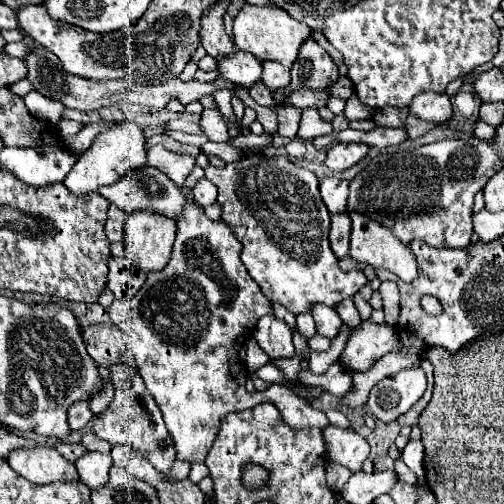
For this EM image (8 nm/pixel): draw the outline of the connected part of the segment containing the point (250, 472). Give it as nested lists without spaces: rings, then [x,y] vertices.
[[[245,466],[243,482],[247,488],[261,488],[267,480],[267,470],[261,466]]]

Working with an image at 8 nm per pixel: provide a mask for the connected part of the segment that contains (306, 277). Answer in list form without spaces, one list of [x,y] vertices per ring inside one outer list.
[[[257,154],[223,168],[209,164],[205,178],[219,188],[217,202],[223,206],[223,222],[229,224],[235,238],[243,244],[241,262],[269,300],[281,302],[293,314],[311,312],[315,304],[335,308],[339,302],[353,298],[369,282],[361,270],[345,272],[337,266],[337,256],[329,248],[329,212],[319,196],[319,180],[311,170],[295,166],[285,156]]]

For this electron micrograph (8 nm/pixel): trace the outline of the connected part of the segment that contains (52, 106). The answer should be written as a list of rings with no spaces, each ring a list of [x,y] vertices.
[[[35,90],[27,92],[27,94],[23,96],[23,102],[25,102],[27,110],[29,110],[35,118],[39,118],[39,120],[43,120],[43,122],[49,122],[49,124],[57,124],[59,118],[61,118],[61,112],[65,110],[63,104],[59,104],[59,102],[55,102],[55,100],[47,100],[45,96],[41,96],[41,94],[35,92]]]

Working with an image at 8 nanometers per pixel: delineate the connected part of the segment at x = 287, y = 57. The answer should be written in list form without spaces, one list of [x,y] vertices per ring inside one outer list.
[[[245,4],[237,12],[235,24],[233,24],[233,44],[239,50],[251,52],[259,60],[279,60],[285,68],[293,66],[301,44],[309,36],[311,36],[311,28],[305,22],[297,22],[285,10],[281,10],[279,6],[273,6],[273,4],[269,4],[269,6]]]

